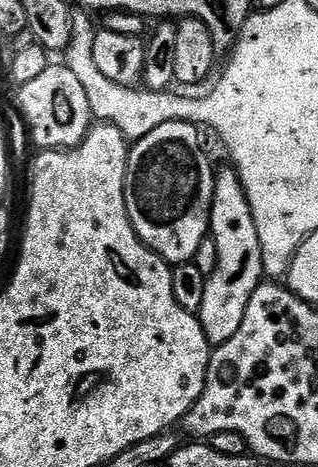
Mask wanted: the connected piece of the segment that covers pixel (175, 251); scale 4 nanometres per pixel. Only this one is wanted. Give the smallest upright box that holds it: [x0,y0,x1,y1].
[125,121,216,266]

